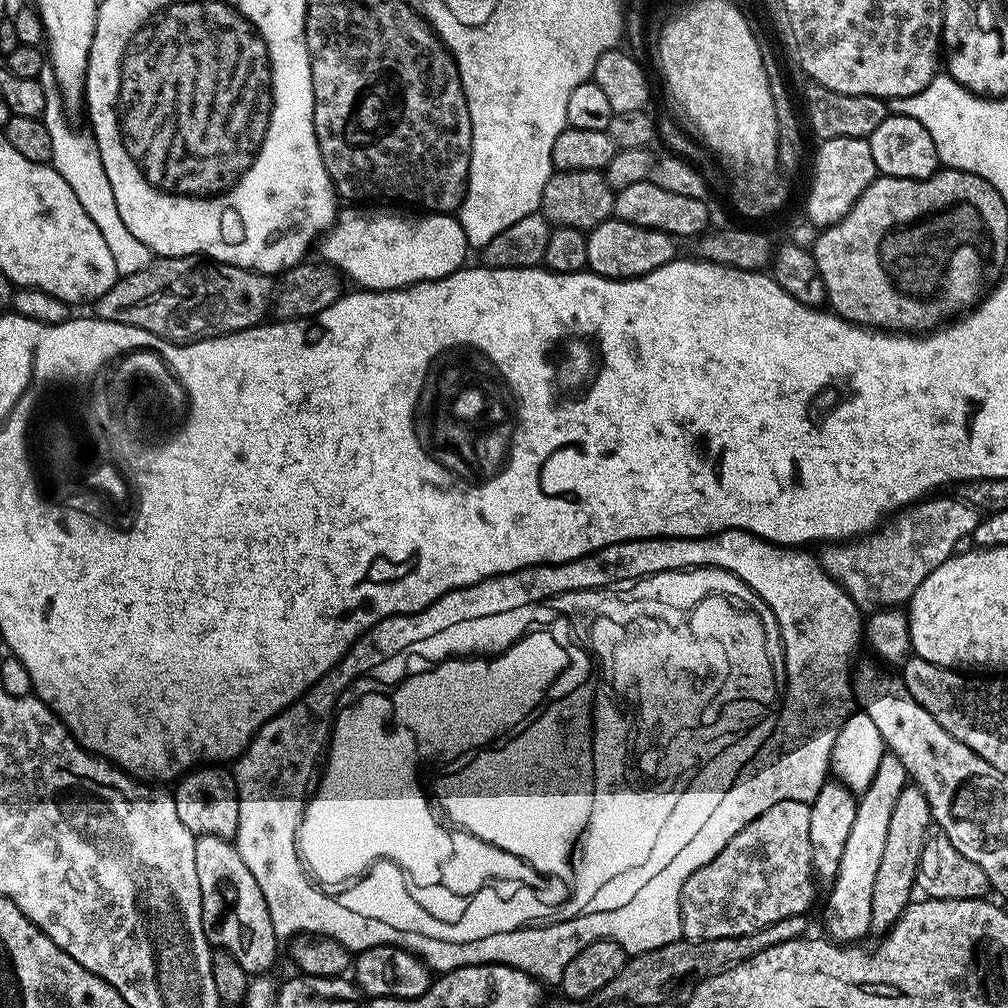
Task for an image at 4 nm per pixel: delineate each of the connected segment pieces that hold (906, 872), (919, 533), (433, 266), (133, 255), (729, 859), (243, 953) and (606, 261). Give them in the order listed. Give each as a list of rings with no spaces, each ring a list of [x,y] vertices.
[[[915,786],[904,788],[902,794],[898,794],[896,805],[894,805],[890,827],[886,833],[886,847],[882,849],[882,859],[874,881],[874,895],[870,905],[870,926],[873,933],[889,932],[906,910],[906,906],[913,903],[914,895],[912,896],[912,892],[914,893],[916,888],[916,875],[918,874],[918,862],[922,858],[922,846],[926,842],[933,824],[930,802],[926,802],[926,794],[922,794],[922,790]]]
[[[936,494],[895,513],[874,532],[847,542],[833,542],[818,552],[824,573],[834,578],[850,594],[861,613],[871,614],[884,609],[899,609],[911,601],[914,590],[942,562],[957,551],[960,539],[971,537],[982,519],[979,508],[962,499]]]
[[[344,206],[337,211],[336,221],[332,223],[332,227],[324,233],[322,239],[318,244],[318,252],[320,248],[319,259],[323,263],[339,270],[345,277],[348,276],[353,280],[355,287],[360,290],[367,290],[370,292],[393,292],[395,288],[407,288],[410,284],[418,284],[422,280],[437,280],[443,276],[454,274],[460,268],[465,267],[466,261],[464,260],[470,253],[470,245],[466,234],[462,230],[459,219],[455,215],[445,214],[442,212],[433,212],[431,214],[416,214],[420,216],[411,216],[411,211],[400,210],[404,212],[391,212],[391,207],[388,206]]]
[[[49,91],[42,119],[46,130],[50,130],[50,143],[54,145],[51,165],[58,170],[58,174],[62,174],[62,178],[66,178],[78,202],[82,202],[82,210],[86,210],[86,214],[90,214],[90,222],[98,226],[110,250],[110,255],[114,257],[117,277],[138,274],[138,270],[152,263],[154,254],[142,242],[138,242],[138,238],[130,234],[126,222],[122,222],[122,214],[118,214],[118,202],[114,202],[114,190],[110,190],[110,178],[106,178],[106,170],[102,166],[102,158],[100,151],[96,148],[96,141],[91,135],[84,133],[83,136],[78,129],[68,125],[63,107],[65,108],[65,105],[62,103],[59,91]]]
[[[787,800],[778,802],[766,810],[766,814],[758,814],[754,822],[750,822],[706,866],[694,870],[690,878],[682,886],[680,895],[680,921],[682,936],[685,940],[717,940],[718,938],[734,938],[754,934],[774,922],[782,922],[782,918],[803,916],[809,910],[812,899],[816,896],[814,865],[810,850],[810,810],[807,804]]]
[[[197,836],[194,866],[198,866],[202,926],[209,944],[229,951],[247,973],[268,974],[276,964],[278,937],[266,898],[262,898],[262,886],[258,886],[258,878],[250,874],[246,862],[242,862],[242,854],[238,854],[235,843],[217,836]]]
[[[610,218],[598,226],[587,229],[587,271],[611,280],[633,280],[677,259],[676,244],[677,237],[671,236],[668,232],[646,226],[634,226],[630,222]]]

